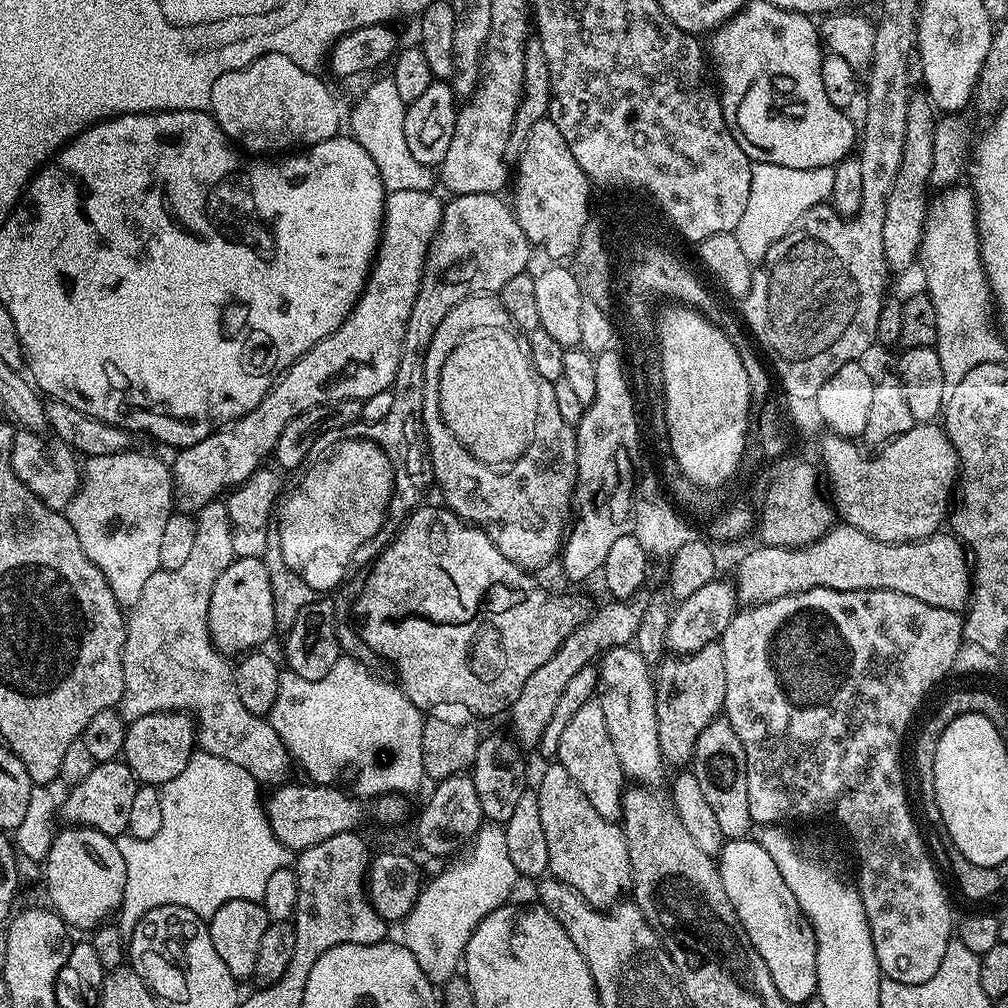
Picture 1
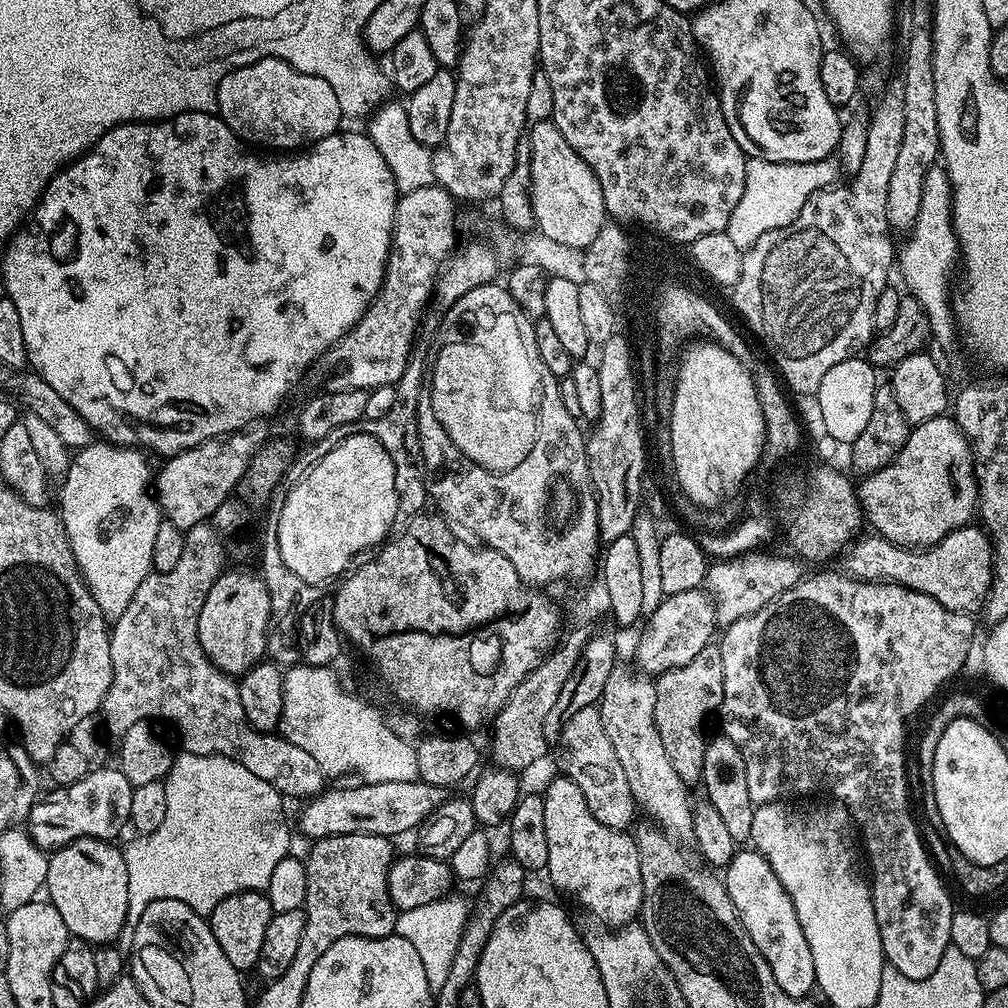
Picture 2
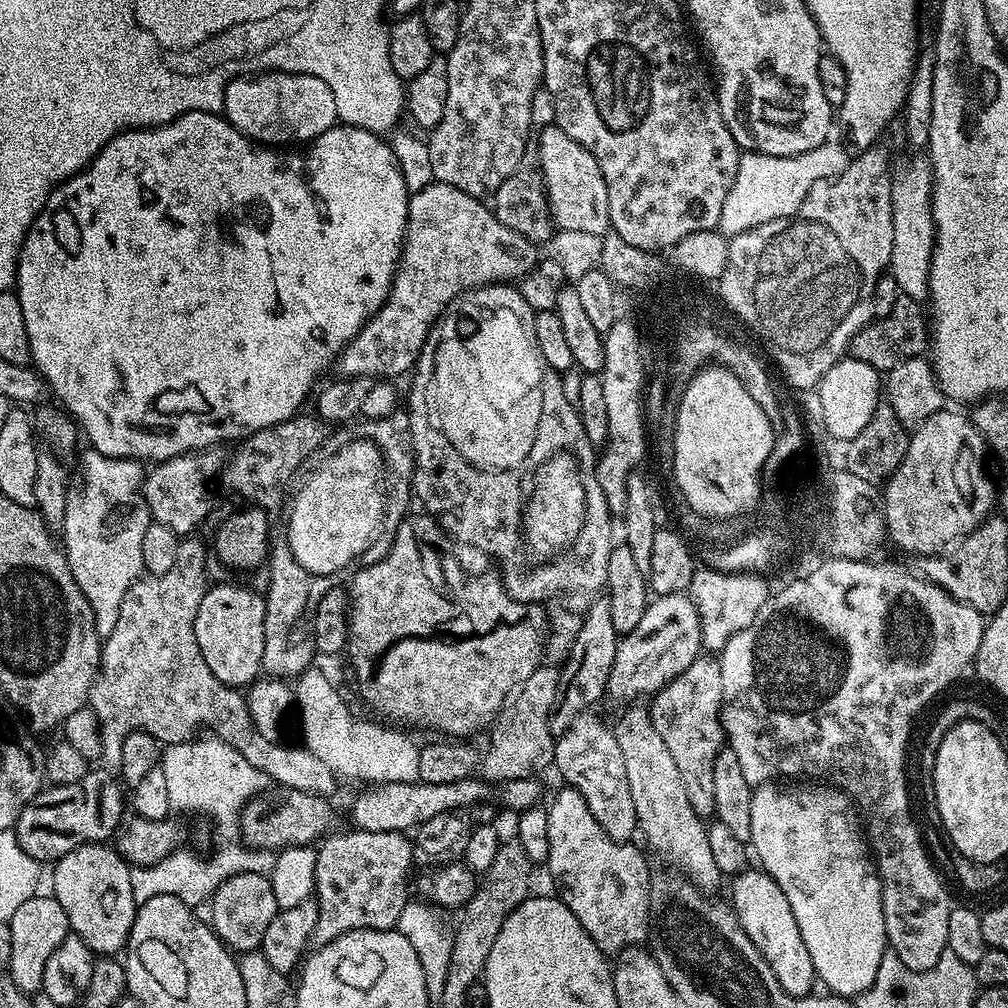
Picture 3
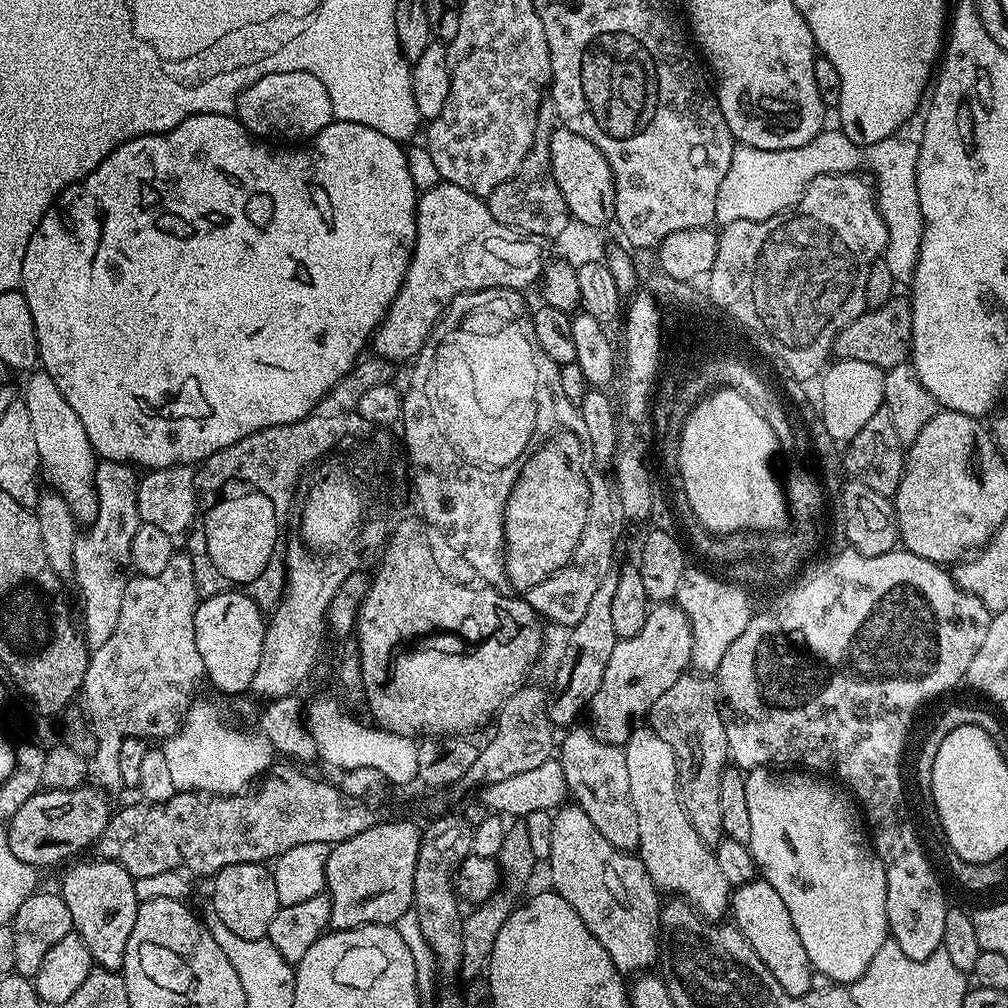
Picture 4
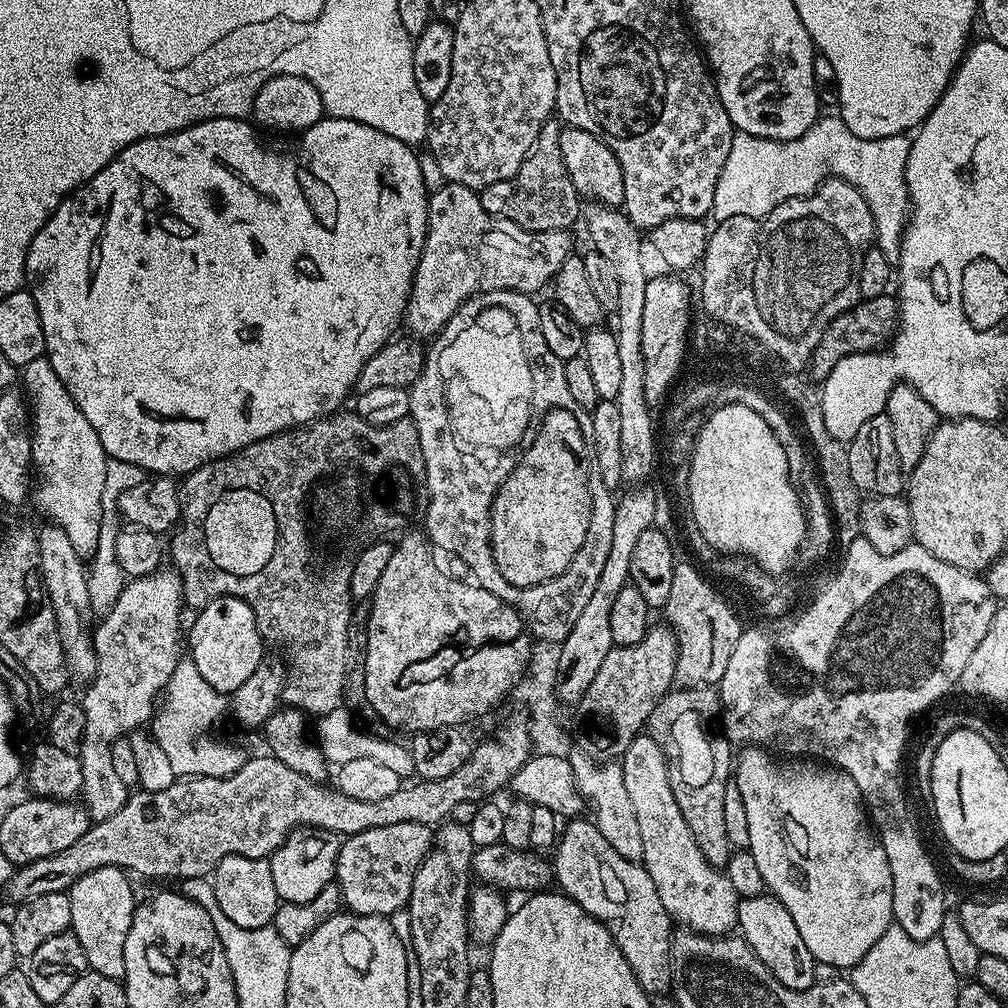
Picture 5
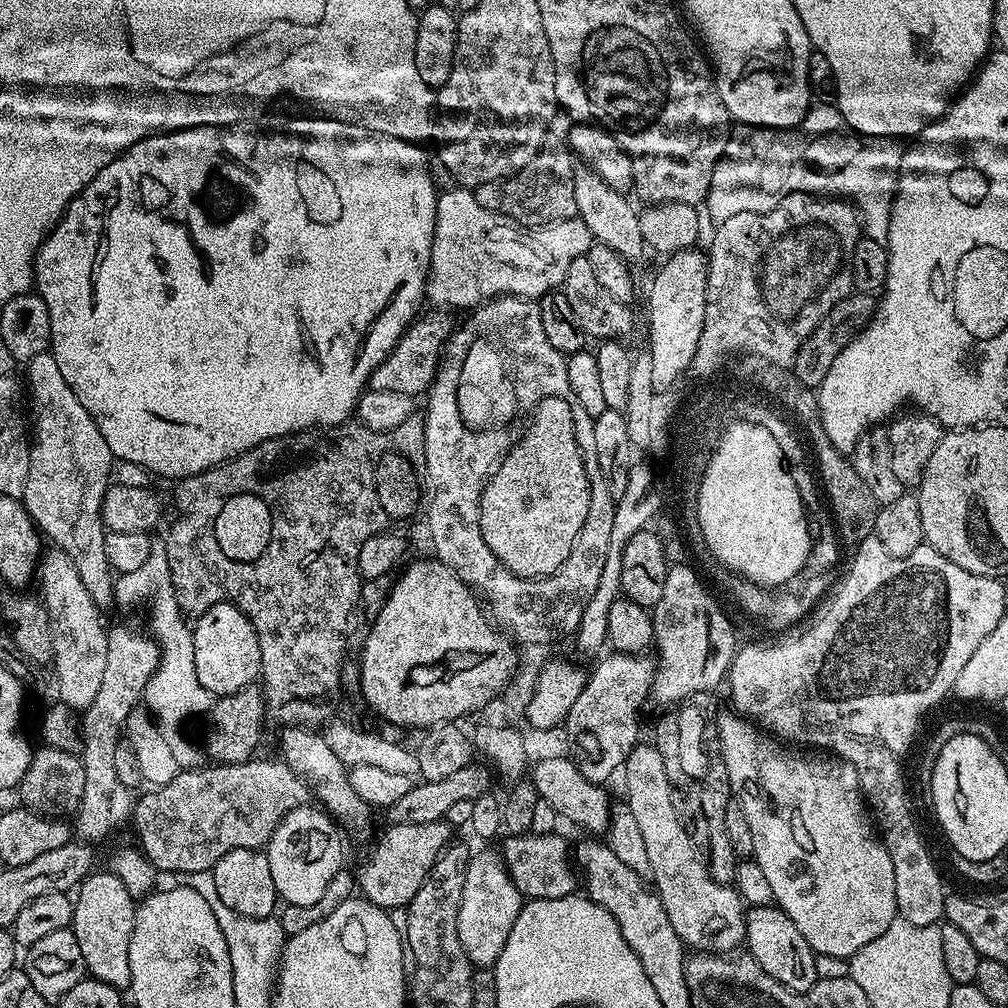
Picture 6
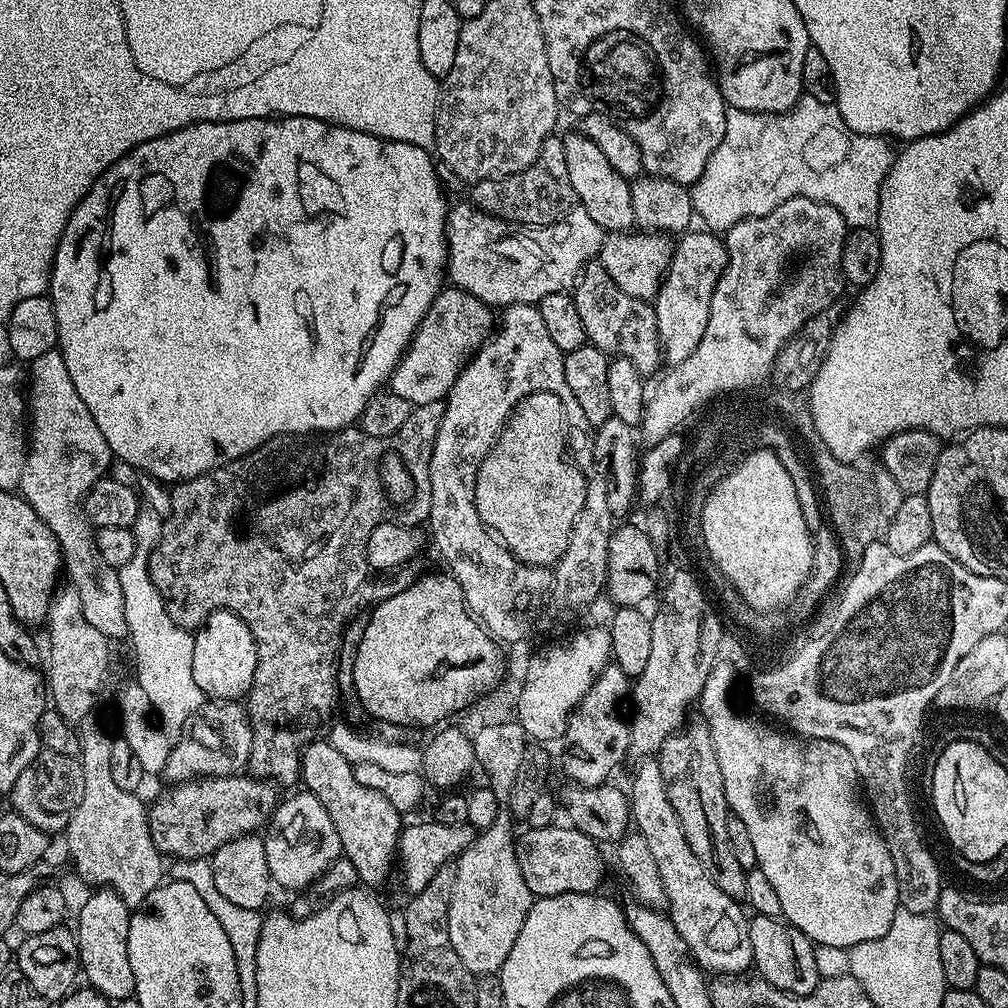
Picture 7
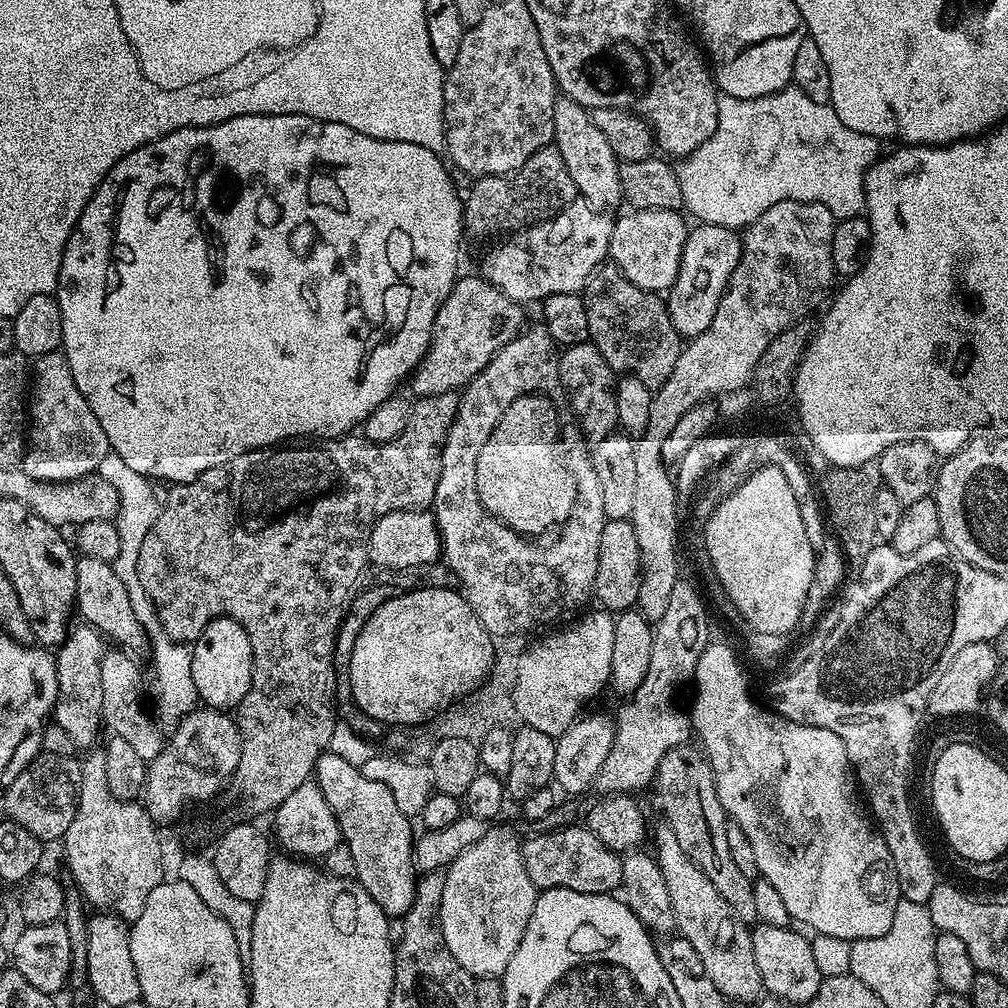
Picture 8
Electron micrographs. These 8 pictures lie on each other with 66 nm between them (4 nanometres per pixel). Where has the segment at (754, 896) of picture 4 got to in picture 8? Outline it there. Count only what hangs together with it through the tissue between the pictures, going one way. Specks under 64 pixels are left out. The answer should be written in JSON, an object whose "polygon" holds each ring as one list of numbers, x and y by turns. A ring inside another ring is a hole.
{"polygon":[[757,923,751,929,754,946,754,962,758,962,758,974,762,974,765,993,769,997,784,1000,790,1006,802,1006,814,998,820,989,821,975,814,962,812,941,803,931,789,926,770,926]]}

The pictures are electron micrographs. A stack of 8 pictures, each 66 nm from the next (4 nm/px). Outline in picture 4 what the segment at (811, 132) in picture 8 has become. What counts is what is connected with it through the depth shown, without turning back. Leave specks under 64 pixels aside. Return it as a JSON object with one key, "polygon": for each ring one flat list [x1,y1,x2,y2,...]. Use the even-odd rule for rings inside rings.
{"polygon":[[837,134,815,136,806,146,790,150,758,150,754,146,737,143,730,170,722,178,716,203,717,225,739,220,765,220,793,208,804,197,804,192,819,176,835,172,859,173,865,164,874,177,876,204,888,227,888,247,883,257,890,274,898,282,911,281,920,257,920,243,924,233,922,206,918,202,918,154,920,145,915,139,903,140,903,135,887,136,882,142,863,148,849,136]]}

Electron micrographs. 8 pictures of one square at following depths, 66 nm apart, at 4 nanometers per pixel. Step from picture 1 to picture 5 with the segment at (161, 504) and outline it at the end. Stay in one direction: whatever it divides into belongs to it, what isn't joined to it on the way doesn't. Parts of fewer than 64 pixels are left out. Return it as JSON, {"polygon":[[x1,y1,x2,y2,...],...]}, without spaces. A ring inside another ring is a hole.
{"polygon":[[110,458,106,468,106,482,103,486,103,518,99,531,98,550,90,558,88,564,87,590,90,593,91,608,95,615,105,616,112,611,118,594,124,588,126,577,117,561,117,534,122,526,122,518,119,514,119,501,122,493,128,492,134,486,138,486,146,478,146,473,138,466,130,462,122,462,121,459]]}

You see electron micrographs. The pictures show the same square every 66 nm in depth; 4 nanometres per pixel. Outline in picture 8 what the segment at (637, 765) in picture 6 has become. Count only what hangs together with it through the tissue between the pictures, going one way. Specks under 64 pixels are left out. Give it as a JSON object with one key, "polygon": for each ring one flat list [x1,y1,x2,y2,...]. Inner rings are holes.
{"polygon":[[660,822,660,825,654,828,654,836,655,832,654,855,658,866,662,866,662,875,666,877,666,886,670,893,670,906,674,906,676,932,684,937,687,947,693,953,696,951,700,955,701,965,699,964,699,967,704,975,710,978,710,982,714,982,714,986,724,995,725,1000,729,1002,741,1000,742,1003,751,1005,765,995,765,990,762,974,758,974,758,962,754,962,754,946,749,925,737,918,730,902,726,902,726,898,722,898,722,894,718,894,714,882,710,882,710,878,706,878,706,874,702,874,702,870,698,870,698,866,694,866,694,862,686,854,686,850,682,850,682,845,674,835,674,830,670,830,670,826,666,822]]}

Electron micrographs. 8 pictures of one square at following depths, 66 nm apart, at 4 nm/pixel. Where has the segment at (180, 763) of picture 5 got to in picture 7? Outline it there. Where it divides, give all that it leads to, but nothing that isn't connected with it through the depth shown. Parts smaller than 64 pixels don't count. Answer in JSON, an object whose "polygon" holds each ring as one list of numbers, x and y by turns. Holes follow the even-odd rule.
{"polygon":[[145,507,136,515,136,521,131,526,136,536,136,553,118,571,122,598,126,598,126,626,132,648,136,651,135,683,146,690,161,725,182,726,206,703,206,697,202,690,198,690,198,682,194,682,194,635,170,618,162,594,158,594,158,586,154,586,148,569,148,557,160,539,161,527,162,516,152,508]]}

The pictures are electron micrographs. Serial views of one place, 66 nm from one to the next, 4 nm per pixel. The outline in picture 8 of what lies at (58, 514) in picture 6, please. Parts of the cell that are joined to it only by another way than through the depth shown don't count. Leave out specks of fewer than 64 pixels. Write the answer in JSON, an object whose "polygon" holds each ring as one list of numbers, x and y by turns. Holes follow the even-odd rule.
{"polygon":[[63,351,35,357,34,367,30,372,30,403,26,412,30,417,30,431,26,436,22,467,27,476,62,484,66,480,80,480,84,476,91,476,99,469,102,458,106,458,110,451,108,439,106,434,102,434,102,426,98,426,98,418,94,418,94,410,90,410,90,402,86,402,86,398,82,398,78,391,74,374,70,374,70,366],[80,556,76,561,76,577,78,586,76,587,76,608,79,619,83,623,93,627,100,633,101,637,109,641,117,640,121,649,129,653,137,654,149,647,150,636,145,625,134,618,134,606,130,606,130,594,126,594,126,586,118,579,118,574,112,569,111,564,102,562,102,558,90,558]]}

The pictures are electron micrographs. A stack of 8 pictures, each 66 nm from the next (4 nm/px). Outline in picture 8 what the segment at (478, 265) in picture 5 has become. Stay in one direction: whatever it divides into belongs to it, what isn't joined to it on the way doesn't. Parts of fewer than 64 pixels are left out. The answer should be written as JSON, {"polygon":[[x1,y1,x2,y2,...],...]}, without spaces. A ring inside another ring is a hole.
{"polygon":[[577,198,555,218,501,239,497,248,489,250,488,260,481,262,479,275,511,300,521,302,543,302,550,294,583,293,593,272,608,260,613,223,611,215,593,208,583,198]]}

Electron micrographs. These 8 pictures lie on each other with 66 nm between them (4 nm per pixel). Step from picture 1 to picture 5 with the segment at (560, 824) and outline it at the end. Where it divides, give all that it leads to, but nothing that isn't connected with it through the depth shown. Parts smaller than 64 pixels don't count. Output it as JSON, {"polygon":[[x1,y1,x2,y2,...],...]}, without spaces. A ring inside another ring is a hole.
{"polygon":[[572,818,563,825,559,833,554,855,550,863,554,869,554,880,559,891,569,896,586,914,590,914,596,920,602,921,612,932,616,940,618,950,630,962,630,970,638,978,644,991,649,994,664,994,672,986,672,963,670,962,670,950,672,949,672,938,674,935,674,921,669,916,666,906,662,906,662,898,658,898,658,890,654,890,654,882,650,874,644,869,643,863,622,858,606,838,602,838,602,830,596,828,595,823,588,818]]}

